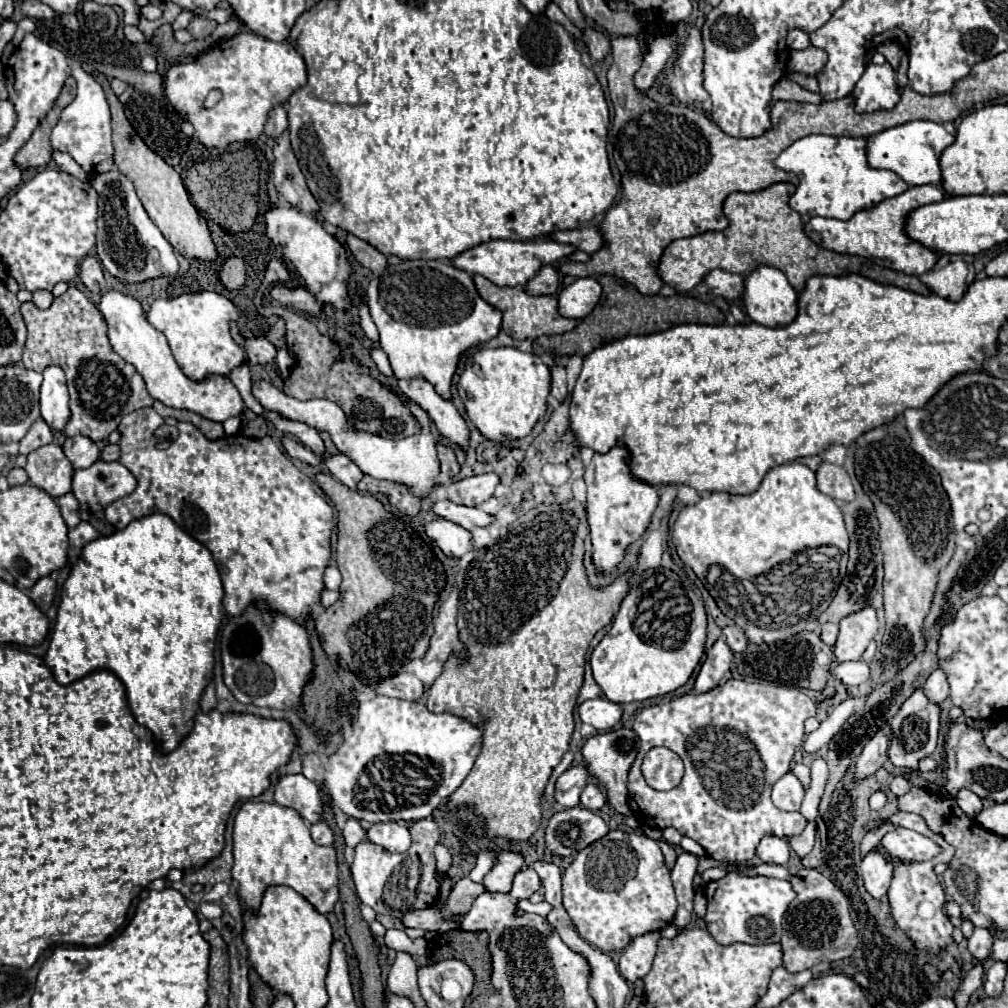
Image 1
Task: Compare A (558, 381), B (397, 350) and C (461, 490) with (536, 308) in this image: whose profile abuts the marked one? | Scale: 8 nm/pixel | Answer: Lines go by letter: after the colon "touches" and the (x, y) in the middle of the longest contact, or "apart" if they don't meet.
A: apart
B: touches (487, 302)
C: apart

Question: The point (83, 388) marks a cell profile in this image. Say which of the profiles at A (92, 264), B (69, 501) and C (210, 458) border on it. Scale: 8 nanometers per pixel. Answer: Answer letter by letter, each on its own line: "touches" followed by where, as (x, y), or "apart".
A: touches (85, 290)
B: apart
C: touches (132, 411)

